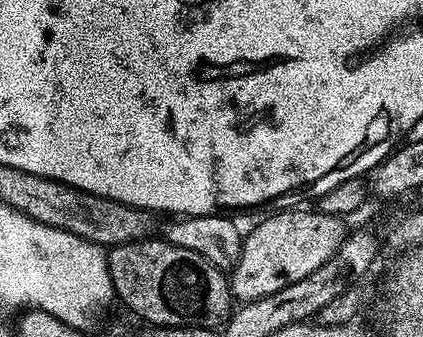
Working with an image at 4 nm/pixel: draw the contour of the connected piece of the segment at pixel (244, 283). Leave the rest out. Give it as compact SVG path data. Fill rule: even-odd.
M279 212L263 220L243 237L239 261L230 269L231 295L236 301L246 302L265 298L305 278L340 248L345 237L344 221L338 216L311 212Z

